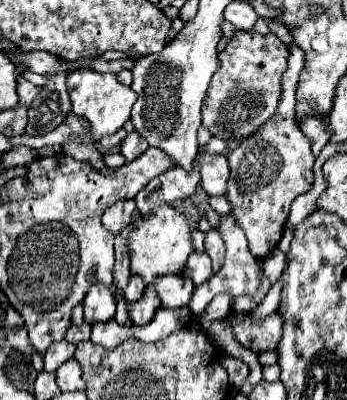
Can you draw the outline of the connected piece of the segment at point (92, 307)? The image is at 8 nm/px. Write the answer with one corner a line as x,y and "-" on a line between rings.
96,281
84,297
84,319
90,323
108,321
114,317
116,301
108,285

